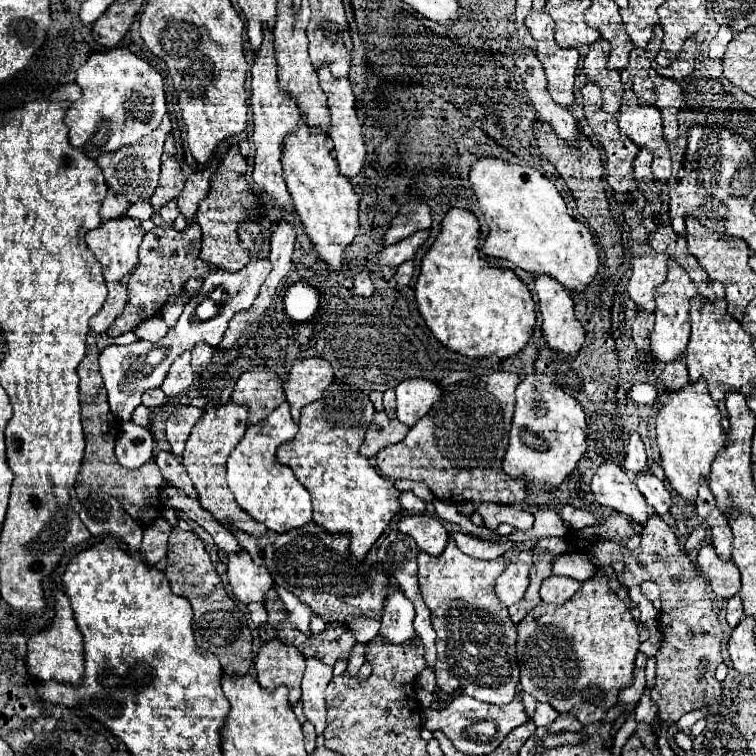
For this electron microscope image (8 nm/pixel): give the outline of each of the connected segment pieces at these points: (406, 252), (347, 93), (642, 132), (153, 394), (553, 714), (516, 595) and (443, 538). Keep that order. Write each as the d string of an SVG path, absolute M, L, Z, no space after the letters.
M418 231L412 237L402 239L400 243L384 247L382 253L380 253L380 261L378 261L384 279L390 281L394 277L398 265L404 263L404 261L408 261L408 259L412 259L412 255L416 253L416 249L422 247L426 239L428 239L428 231Z
M320 67L318 77L320 77L322 91L328 97L328 107L330 107L330 117L332 117L332 127L330 127L328 135L334 141L338 169L340 169L340 175L344 175L346 179L352 179L362 171L364 157L366 157L366 143L364 143L364 137L362 137L362 125L360 125L358 115L356 115L356 97L352 93L350 81L332 77L328 67Z
M626 91L620 105L618 117L620 133L632 139L638 147L650 149L654 155L652 173L658 181L668 181L670 177L670 153L663 136L662 117L654 105L640 105L632 91Z
M152 389L152 391L146 391L146 393L142 395L142 405L148 407L148 409L162 407L162 405L166 405L166 401L168 401L168 397L166 397L160 389Z
M536 703L536 711L534 711L532 721L534 721L538 727L550 725L556 717L558 717L558 711L556 711L552 705L548 705L548 703Z
M532 549L514 555L514 559L506 567L506 571L496 579L494 589L496 589L496 595L502 601L502 605L510 607L522 599L522 595L528 587L528 573L534 563L534 557L536 557L536 553Z
M408 515L398 521L398 531L410 535L416 545L428 555L440 555L446 547L448 535L436 517Z

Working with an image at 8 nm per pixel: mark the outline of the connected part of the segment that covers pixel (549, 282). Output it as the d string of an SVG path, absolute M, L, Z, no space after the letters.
M538 275L534 285L546 343L552 349L576 355L584 343L584 327L574 315L574 303L568 289L562 287L562 283L556 283L550 275Z

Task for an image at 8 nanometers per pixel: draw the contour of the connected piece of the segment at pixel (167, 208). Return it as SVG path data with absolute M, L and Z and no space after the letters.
M170 201L170 203L166 203L158 213L158 219L156 219L156 225L172 225L174 223L174 219L180 215L180 211L178 211L178 205L176 205L176 201Z

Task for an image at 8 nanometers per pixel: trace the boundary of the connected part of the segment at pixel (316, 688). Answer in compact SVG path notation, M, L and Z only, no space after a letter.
M306 659L306 671L302 679L302 705L306 719L316 727L316 733L322 735L326 729L326 705L324 689L332 679L332 667L322 665L320 659Z

